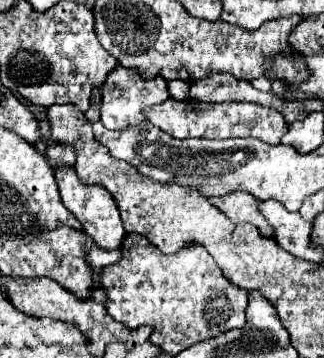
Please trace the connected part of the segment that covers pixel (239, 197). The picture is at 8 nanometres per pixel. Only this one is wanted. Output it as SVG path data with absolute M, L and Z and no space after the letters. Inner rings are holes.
M233 191L223 197L211 197L211 203L233 223L251 223L263 237L273 237L271 225L267 225L267 219L259 211L259 199L251 193Z

